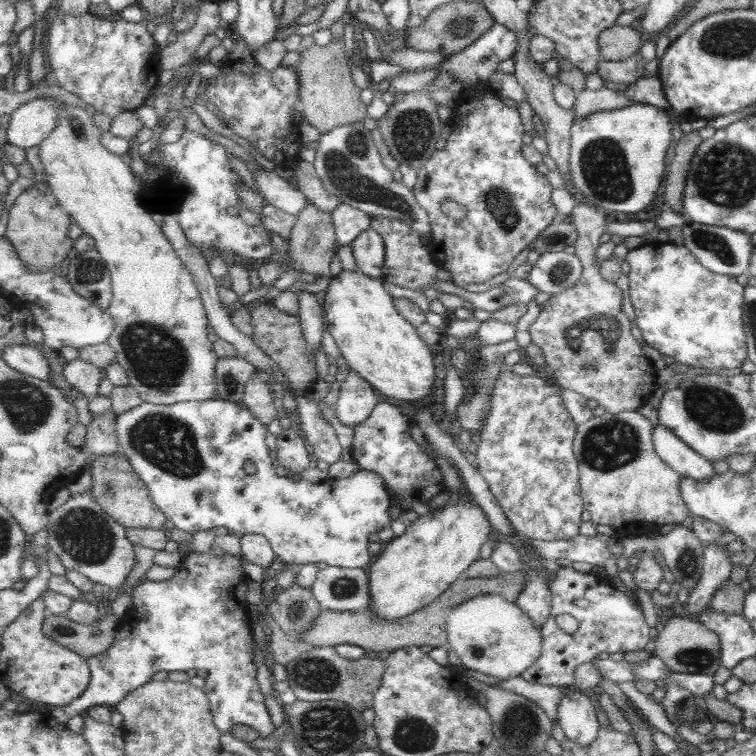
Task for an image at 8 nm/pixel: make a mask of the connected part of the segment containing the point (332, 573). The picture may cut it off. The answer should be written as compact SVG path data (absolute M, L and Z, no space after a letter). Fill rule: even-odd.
M322 565L317 580L311 589L318 603L324 609L332 611L361 611L369 607L372 601L369 571L362 568Z

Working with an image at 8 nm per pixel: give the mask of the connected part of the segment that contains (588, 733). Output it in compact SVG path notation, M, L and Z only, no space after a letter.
M574 688L568 690L559 705L560 728L571 740L577 740L582 746L594 742L598 735L599 722L589 701L588 691Z

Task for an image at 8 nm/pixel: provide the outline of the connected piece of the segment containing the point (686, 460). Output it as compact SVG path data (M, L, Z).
M663 425L652 428L651 443L657 457L682 478L706 480L714 474L711 462L689 449Z

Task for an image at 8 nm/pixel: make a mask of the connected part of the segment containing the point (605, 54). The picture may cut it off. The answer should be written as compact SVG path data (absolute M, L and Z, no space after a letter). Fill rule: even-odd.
M623 26L607 28L598 36L601 58L610 61L623 60L633 55L642 43L639 32Z

